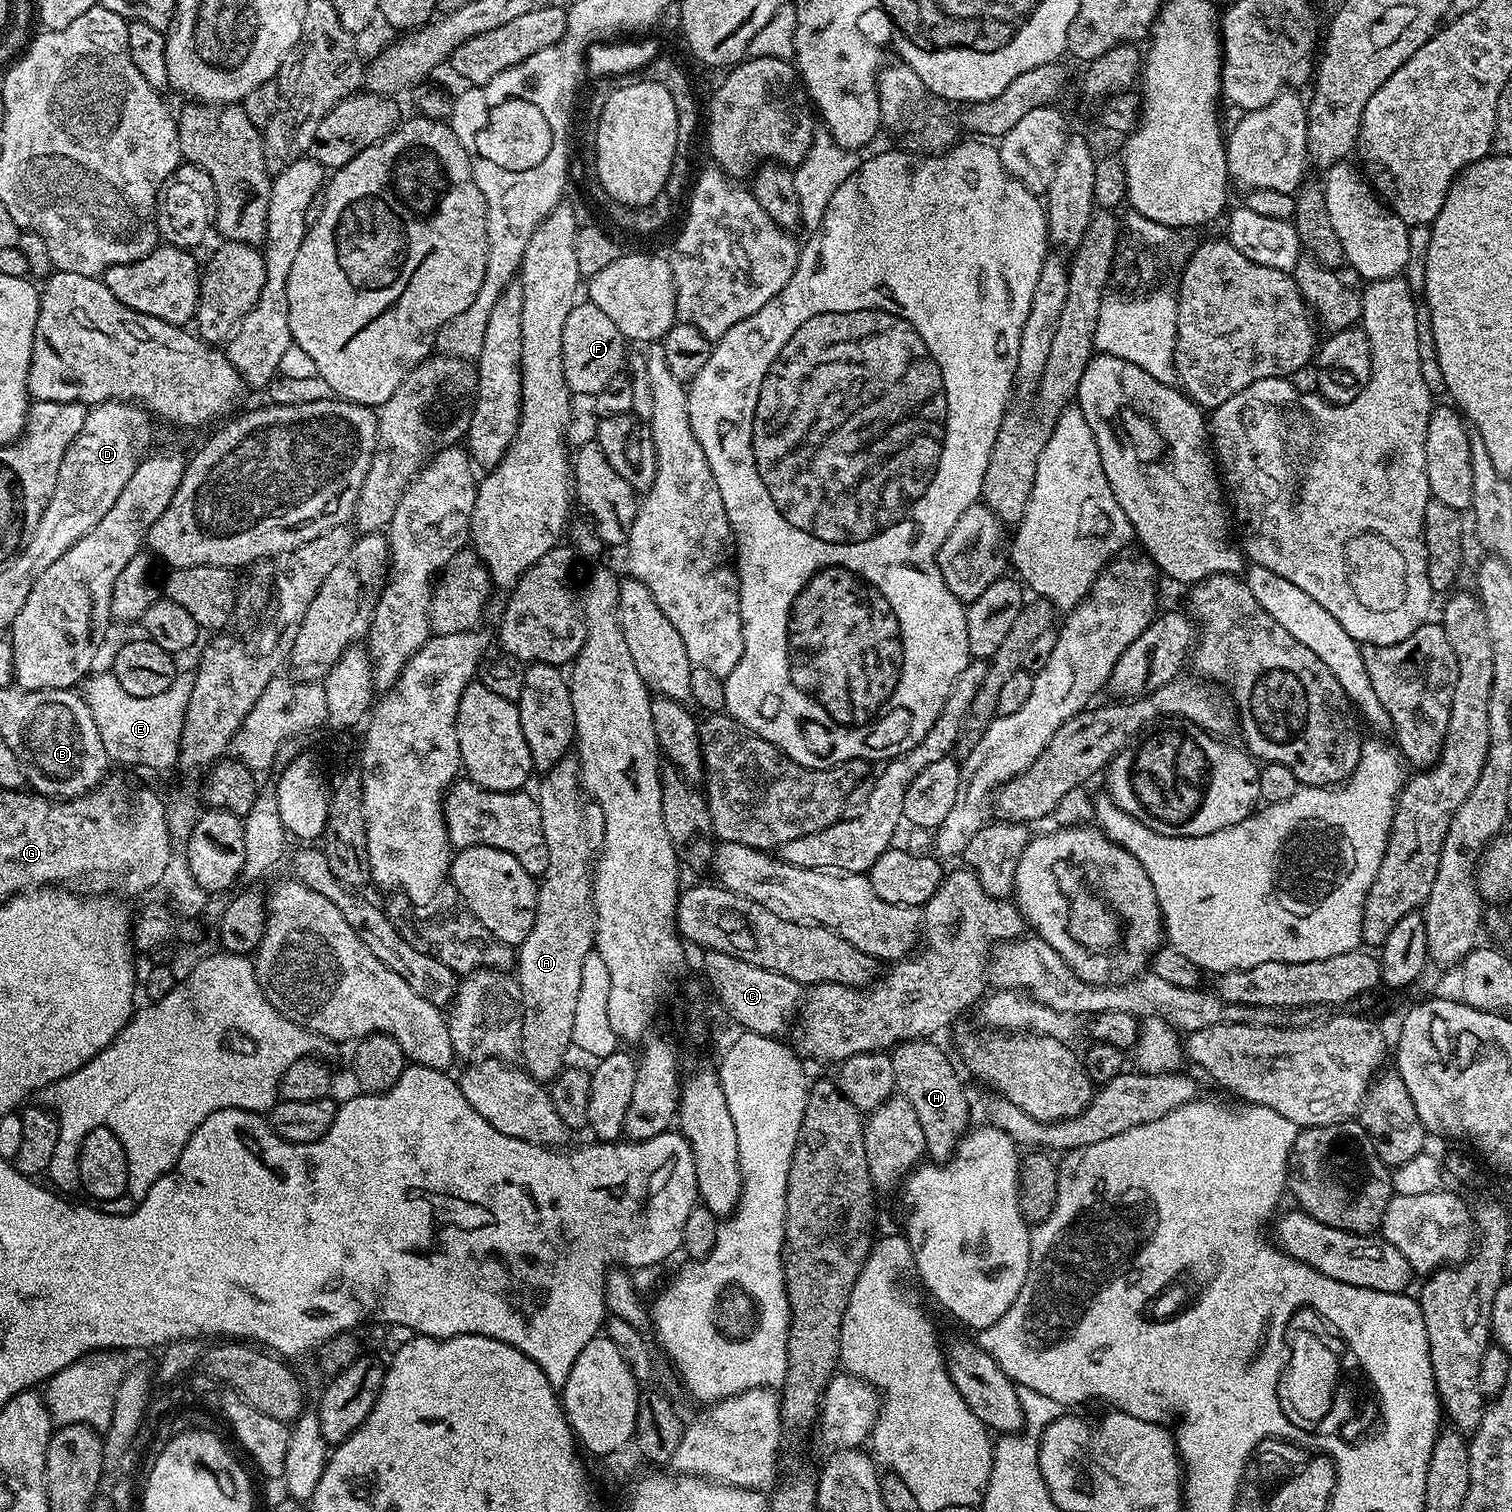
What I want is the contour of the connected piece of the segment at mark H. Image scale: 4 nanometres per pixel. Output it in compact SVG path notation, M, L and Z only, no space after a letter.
M931 1039L906 1040L891 1049L890 1055L896 1079L895 1091L905 1096L918 1113L918 1122L922 1122L922 1134L926 1134L924 1151L932 1162L943 1162L952 1157L960 1137L969 1131L968 1096L964 1093L964 1084L956 1073L948 1056L932 1044Z

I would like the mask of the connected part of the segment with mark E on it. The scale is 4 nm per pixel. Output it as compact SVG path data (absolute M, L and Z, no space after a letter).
M108 670L93 671L82 684L84 701L90 714L94 714L94 726L98 726L98 734L102 734L102 746L106 746L109 761L141 764L144 768L168 768L179 761L180 735L191 693L191 679L184 674L177 675L170 690L162 690L162 694L154 694L154 698L134 698L134 694L126 694L118 678Z

